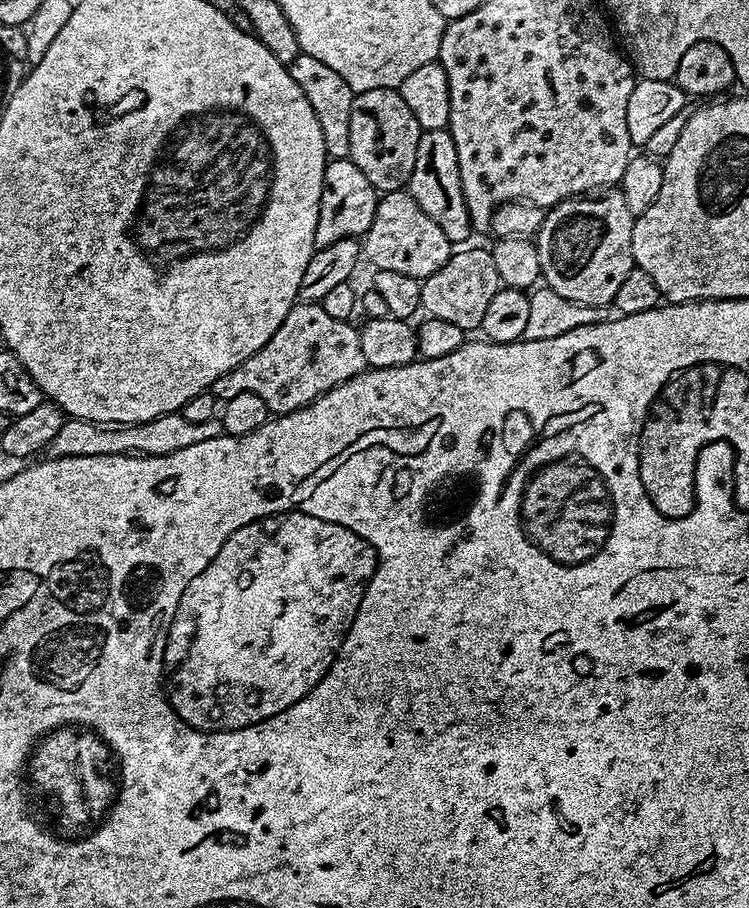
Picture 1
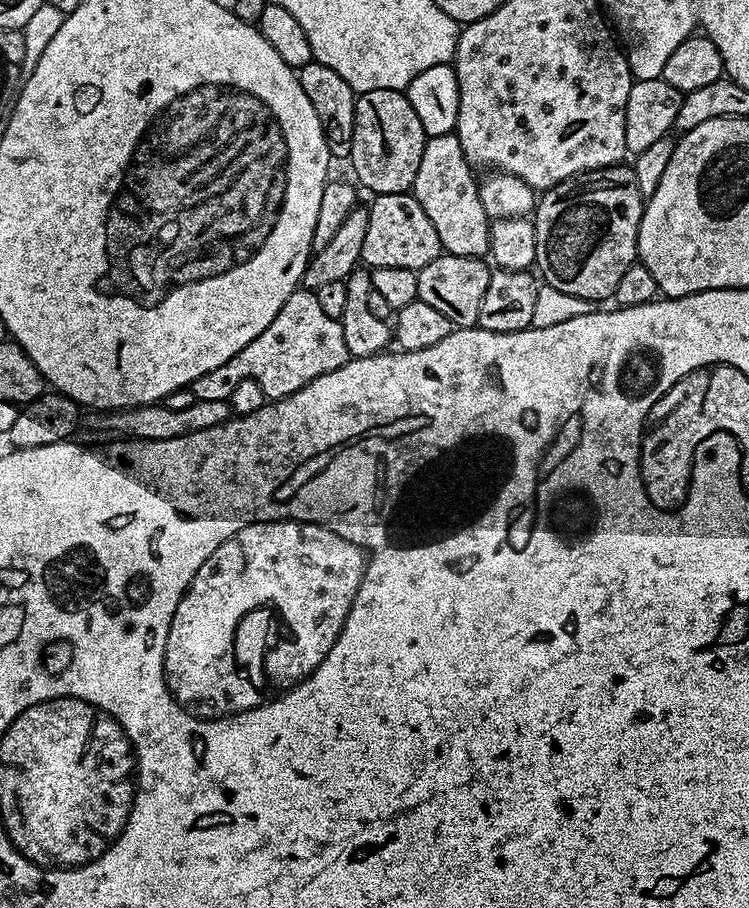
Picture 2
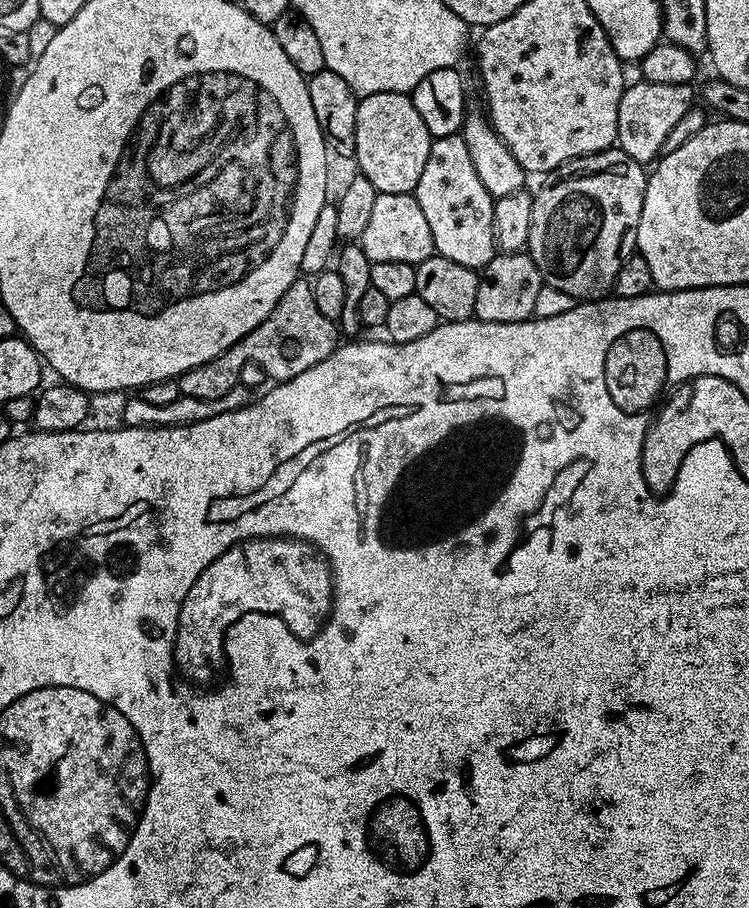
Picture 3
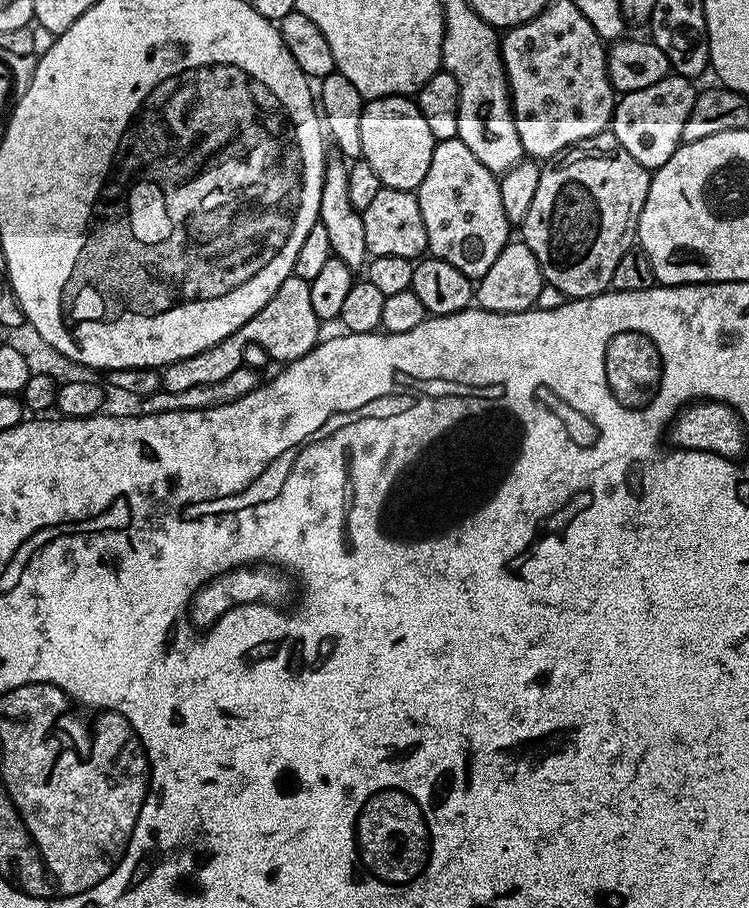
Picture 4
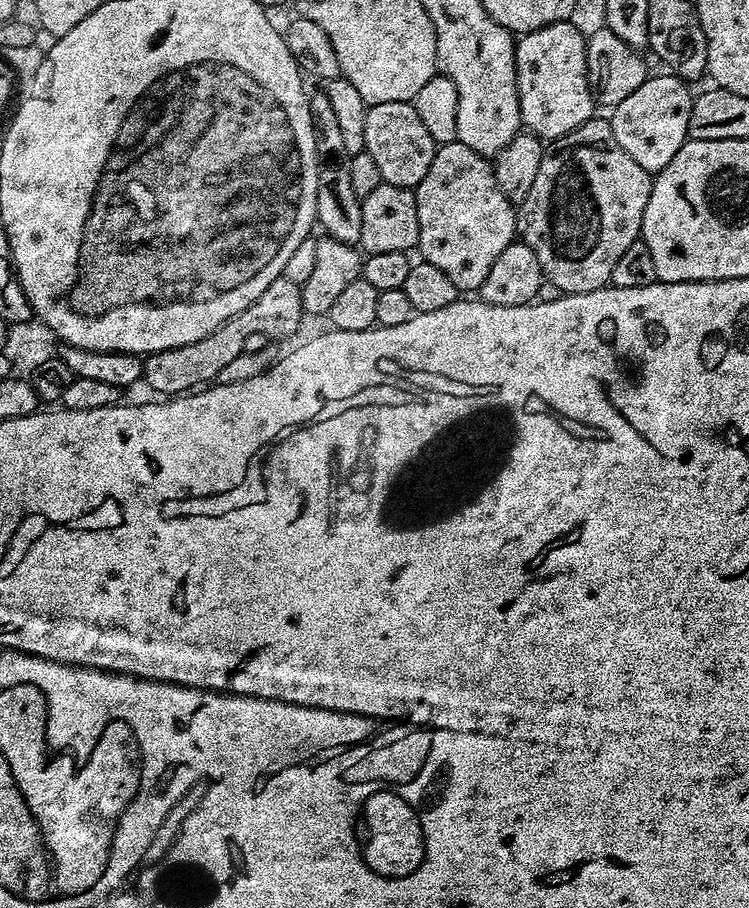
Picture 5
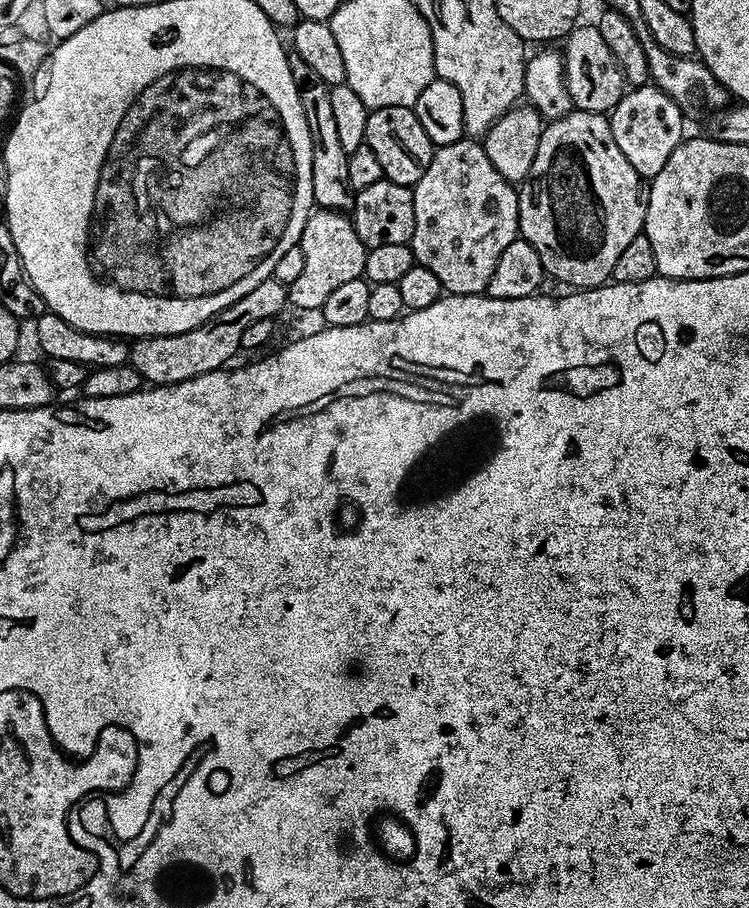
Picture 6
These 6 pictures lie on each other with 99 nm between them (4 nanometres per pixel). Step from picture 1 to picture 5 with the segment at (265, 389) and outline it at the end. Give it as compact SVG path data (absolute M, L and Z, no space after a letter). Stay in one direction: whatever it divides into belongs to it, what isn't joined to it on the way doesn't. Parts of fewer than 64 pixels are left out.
M284 275L274 278L246 310L242 310L234 318L230 318L218 330L206 334L206 338L198 338L198 342L190 342L190 346L178 346L174 350L150 352L143 357L144 378L143 383L149 384L154 391L160 392L161 397L171 398L187 394L201 386L208 386L219 377L225 366L230 366L234 358L242 352L242 342L250 334L264 334L269 341L286 340L295 337L300 331L300 323L305 314L302 306L300 285L290 282Z

